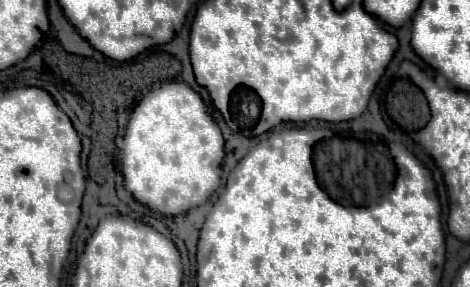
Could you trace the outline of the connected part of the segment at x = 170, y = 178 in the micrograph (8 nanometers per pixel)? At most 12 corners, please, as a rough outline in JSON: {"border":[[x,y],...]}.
{"border":[[197,91],[139,100],[129,193],[165,215],[221,183],[225,139]]}

